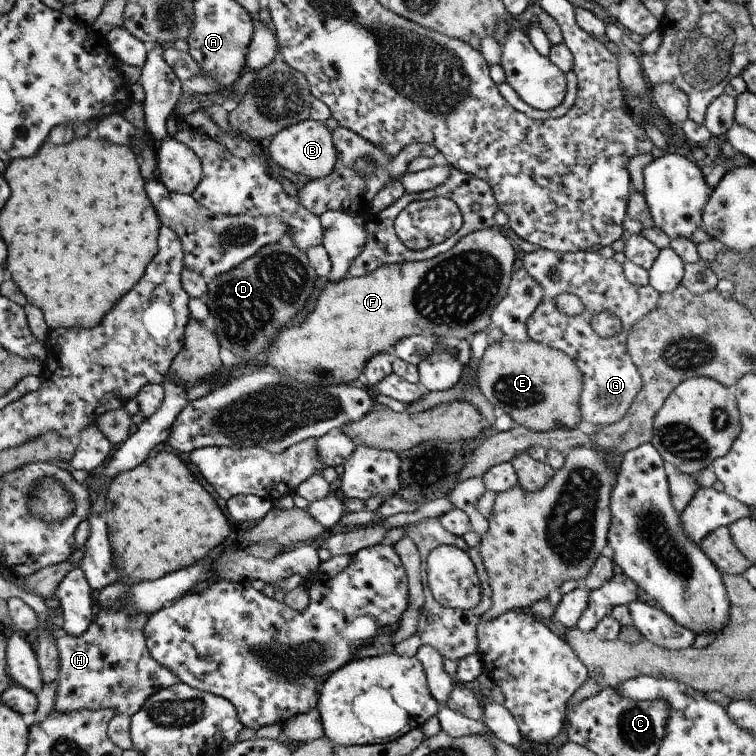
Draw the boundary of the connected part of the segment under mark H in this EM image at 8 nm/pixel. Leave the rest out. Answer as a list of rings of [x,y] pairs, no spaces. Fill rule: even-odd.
[[[121,580],[106,586],[97,594],[98,612],[96,620],[91,623],[83,635],[70,636],[64,627],[54,626],[52,636],[56,640],[56,648],[59,654],[58,688],[56,692],[56,704],[54,712],[66,714],[66,712],[80,712],[83,710],[106,710],[112,708],[116,715],[129,716],[136,714],[143,704],[155,695],[170,686],[177,687],[180,683],[179,676],[169,668],[164,668],[159,661],[148,652],[146,637],[143,635],[144,626],[152,614],[139,612],[136,604],[122,608],[124,596],[130,592],[130,583]]]

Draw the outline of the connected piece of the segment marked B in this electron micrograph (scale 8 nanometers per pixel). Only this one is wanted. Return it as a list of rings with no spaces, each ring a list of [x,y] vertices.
[[[310,118],[280,130],[266,152],[279,170],[290,170],[290,173],[302,174],[310,179],[328,176],[335,170],[339,156],[335,148],[334,136],[329,132],[326,124]]]

